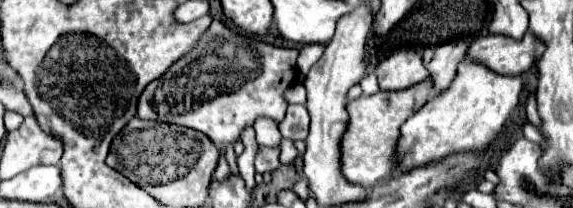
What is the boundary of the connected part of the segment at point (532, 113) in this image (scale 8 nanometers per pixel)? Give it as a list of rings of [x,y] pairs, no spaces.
[[[530,93],[528,99],[526,99],[526,117],[528,117],[528,121],[530,121],[534,127],[540,129],[542,119],[540,119],[540,115],[538,115],[538,109],[536,109],[536,95],[534,95],[534,93]]]

